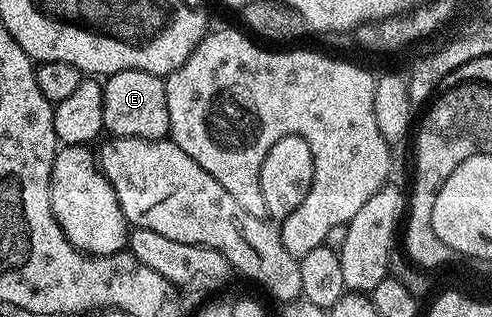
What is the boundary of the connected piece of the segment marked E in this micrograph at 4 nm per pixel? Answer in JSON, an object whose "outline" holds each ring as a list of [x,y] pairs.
{"outline":[[[123,70],[103,79],[102,116],[105,131],[113,138],[154,138],[164,140],[170,134],[170,108],[166,104],[165,79],[141,70]]]}

